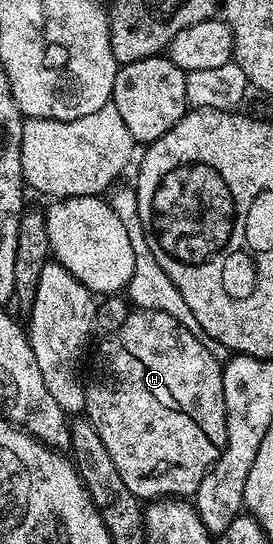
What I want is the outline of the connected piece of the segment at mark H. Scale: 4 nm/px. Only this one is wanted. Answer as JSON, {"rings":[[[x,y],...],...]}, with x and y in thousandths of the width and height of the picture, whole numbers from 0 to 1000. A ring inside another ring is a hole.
{"rings":[[[524,566],[476,572],[465,592],[436,599],[436,607],[396,612],[385,625],[355,640],[341,654],[341,678],[322,678],[311,708],[311,754],[308,763],[341,779],[363,805],[377,809],[377,820],[392,824],[421,858],[436,864],[436,877],[451,879],[480,908],[502,912],[516,923],[557,923],[593,915],[692,915],[729,901],[729,886],[780,860],[780,853],[810,840],[810,829],[832,813],[832,761],[817,739],[817,688],[810,686],[813,664],[791,662],[773,651],[762,631],[707,603],[674,603],[626,577]]]}

